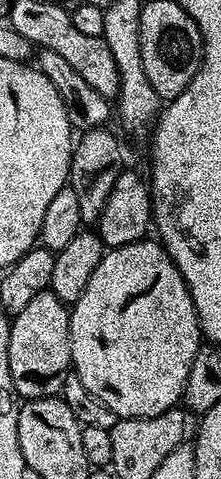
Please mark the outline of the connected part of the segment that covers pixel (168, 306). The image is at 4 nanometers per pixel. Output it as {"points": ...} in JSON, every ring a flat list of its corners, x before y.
{"points":[[158,241,110,247,69,313,73,373,114,412,116,419,148,418,180,405,189,368,193,368,193,356,197,356,201,345,201,331,189,288]]}

